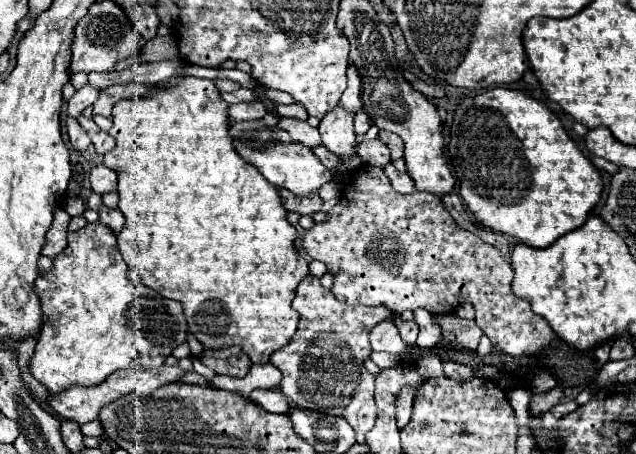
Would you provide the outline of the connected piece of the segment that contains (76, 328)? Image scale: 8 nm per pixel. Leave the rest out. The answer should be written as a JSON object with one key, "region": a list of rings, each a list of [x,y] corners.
{"region":[[[91,223],[79,231],[71,231],[67,235],[67,247],[57,255],[57,259],[53,259],[51,271],[41,271],[33,287],[41,299],[43,327],[27,367],[51,395],[73,385],[99,385],[119,369],[131,369],[137,365],[161,367],[165,357],[171,355],[177,345],[185,343],[187,321],[181,303],[161,297],[147,285],[133,285],[133,281],[129,281],[129,267],[117,249],[117,237],[101,223]]]}

